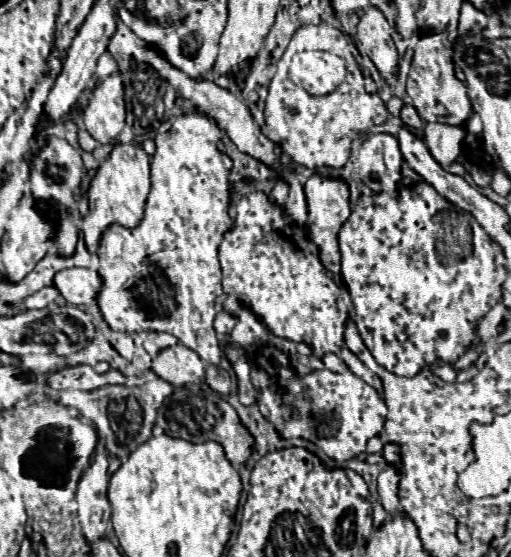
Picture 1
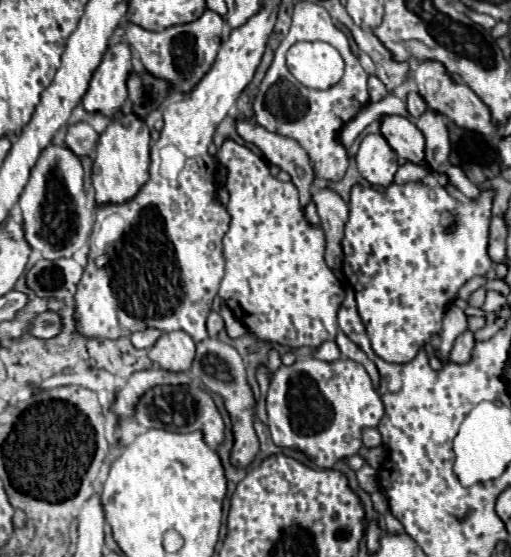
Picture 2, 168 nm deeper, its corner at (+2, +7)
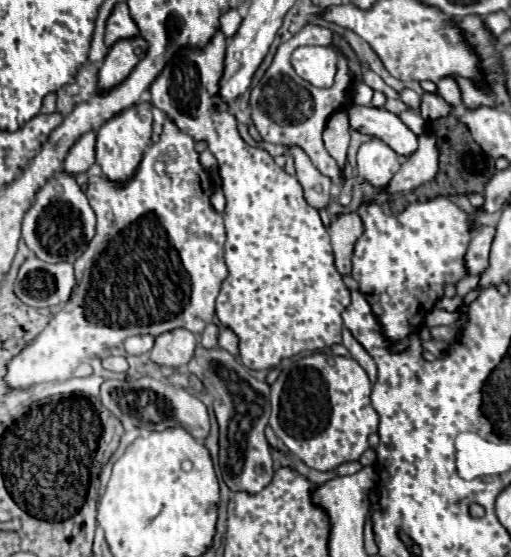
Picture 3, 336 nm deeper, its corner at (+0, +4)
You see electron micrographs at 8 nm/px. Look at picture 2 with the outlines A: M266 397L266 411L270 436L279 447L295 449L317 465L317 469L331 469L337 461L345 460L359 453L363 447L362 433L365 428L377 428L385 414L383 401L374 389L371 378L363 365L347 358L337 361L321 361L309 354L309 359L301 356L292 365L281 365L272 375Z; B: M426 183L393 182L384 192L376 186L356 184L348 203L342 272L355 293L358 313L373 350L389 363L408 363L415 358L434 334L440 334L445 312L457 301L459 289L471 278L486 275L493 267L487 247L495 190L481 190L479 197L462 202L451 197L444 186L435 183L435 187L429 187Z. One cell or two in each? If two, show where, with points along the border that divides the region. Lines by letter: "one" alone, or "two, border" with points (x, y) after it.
A: one
B: one

